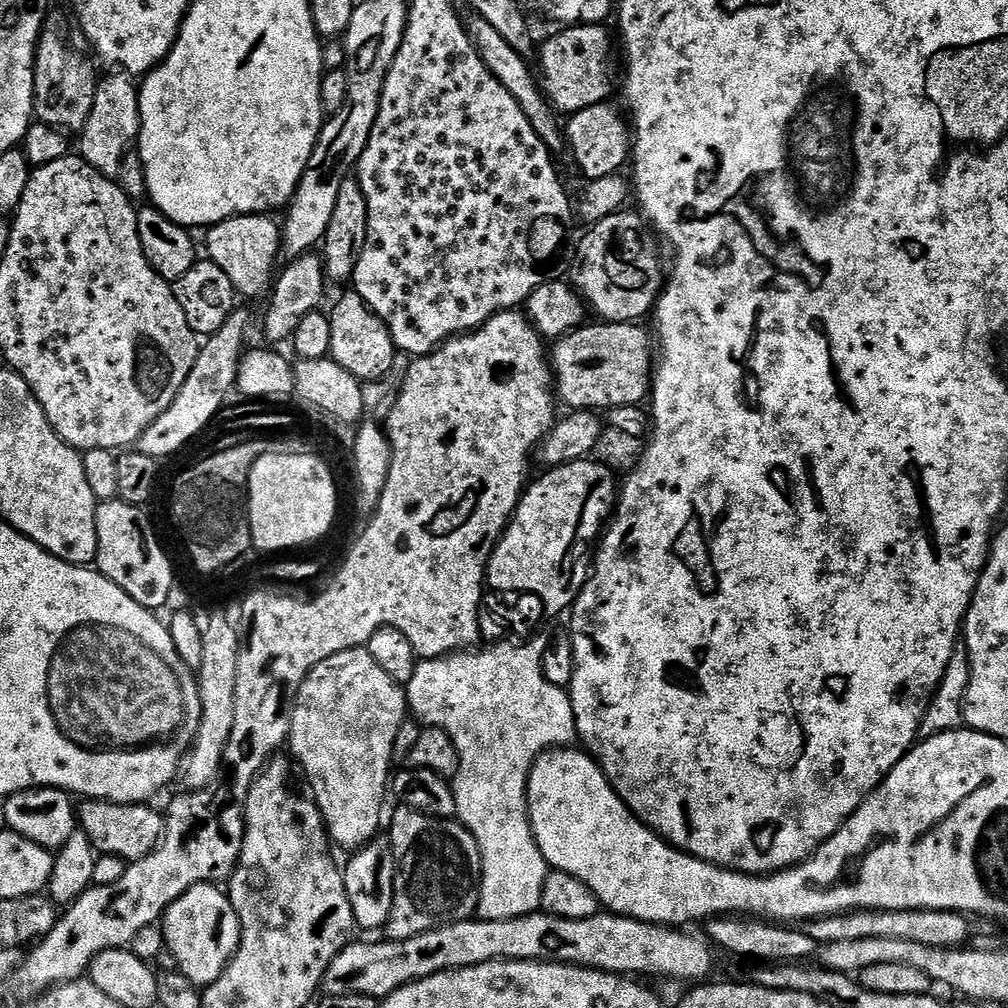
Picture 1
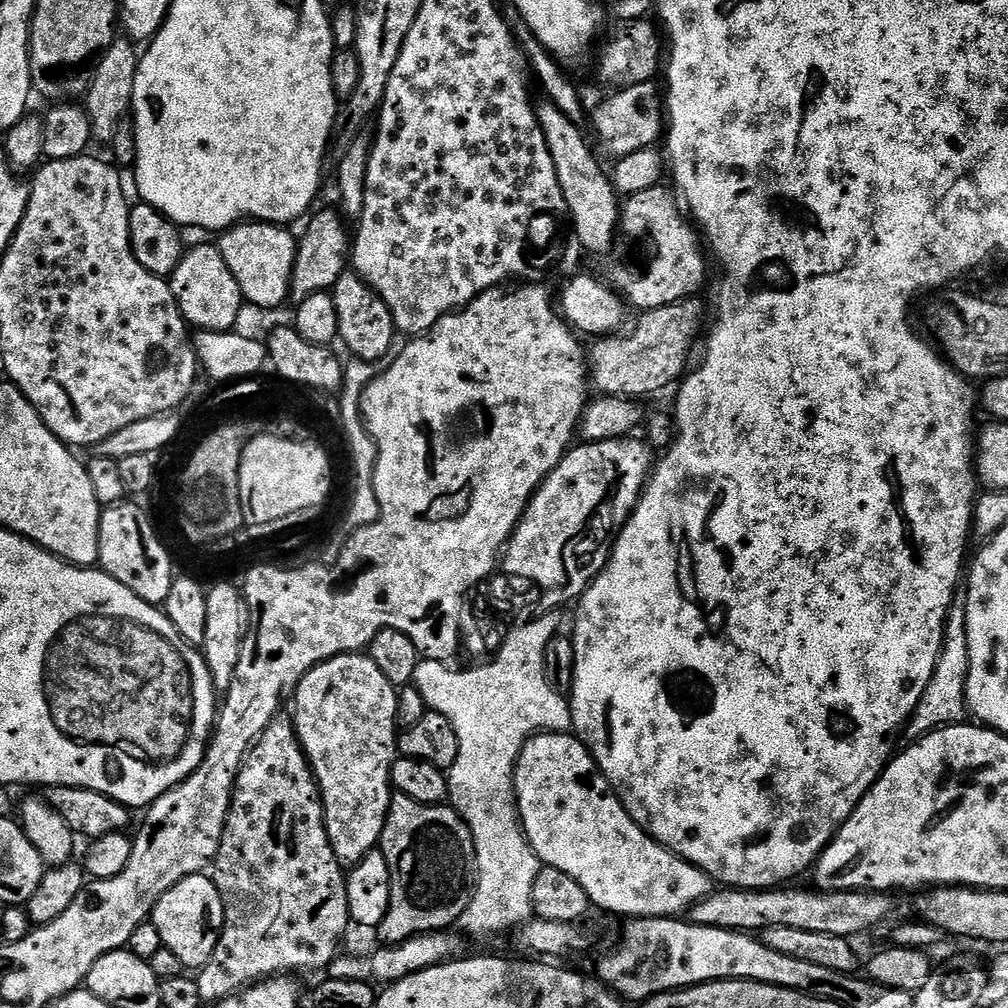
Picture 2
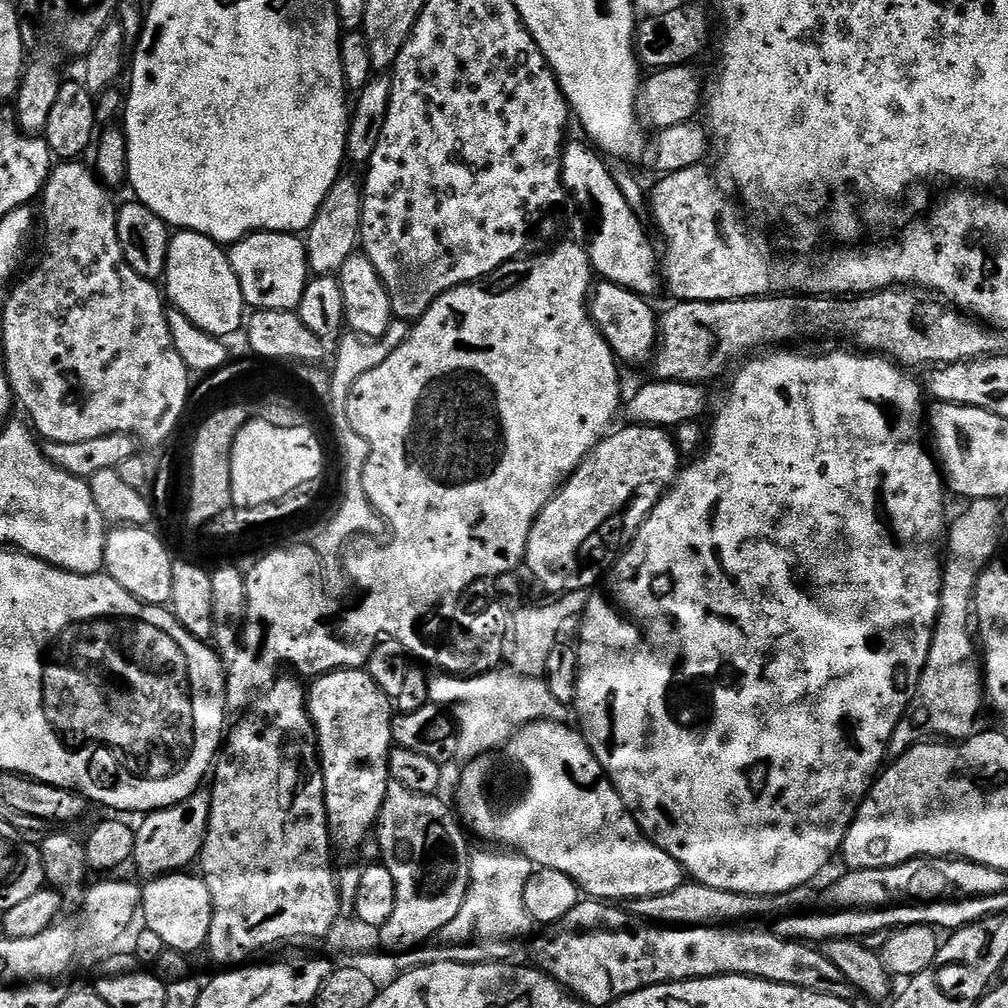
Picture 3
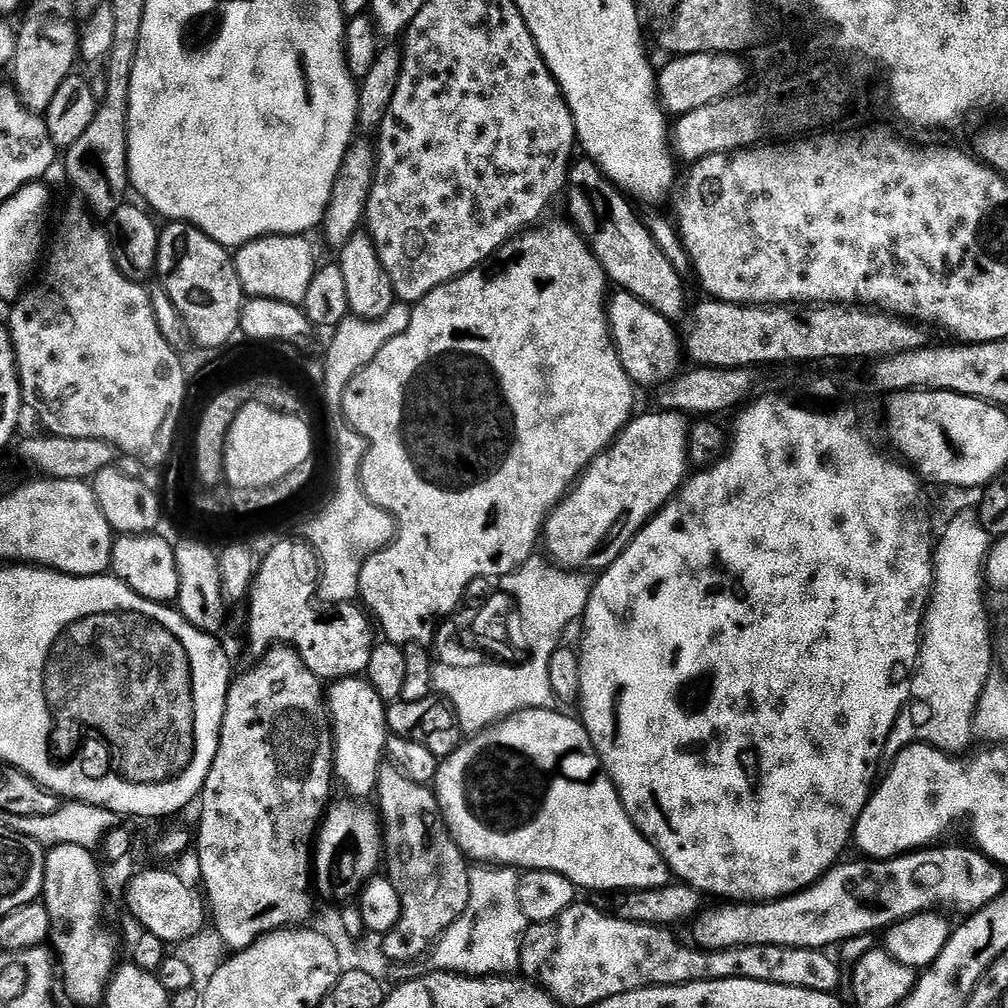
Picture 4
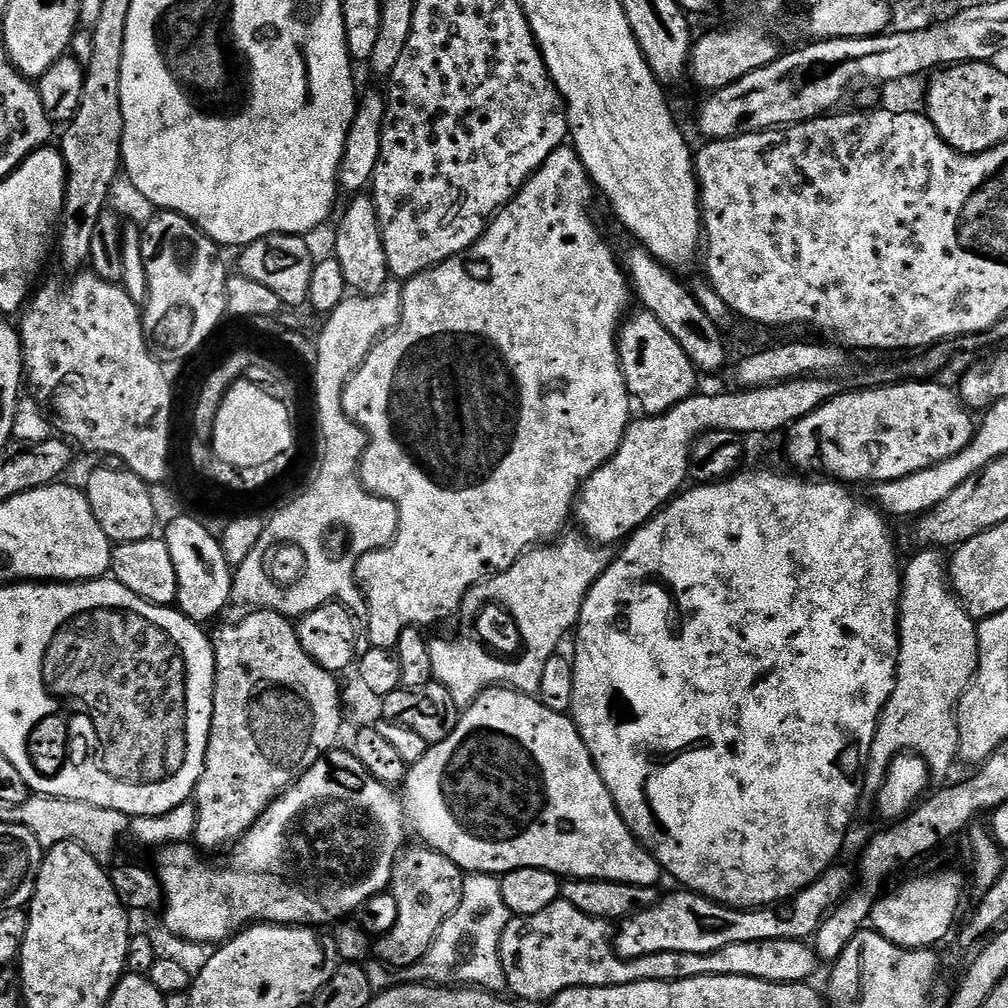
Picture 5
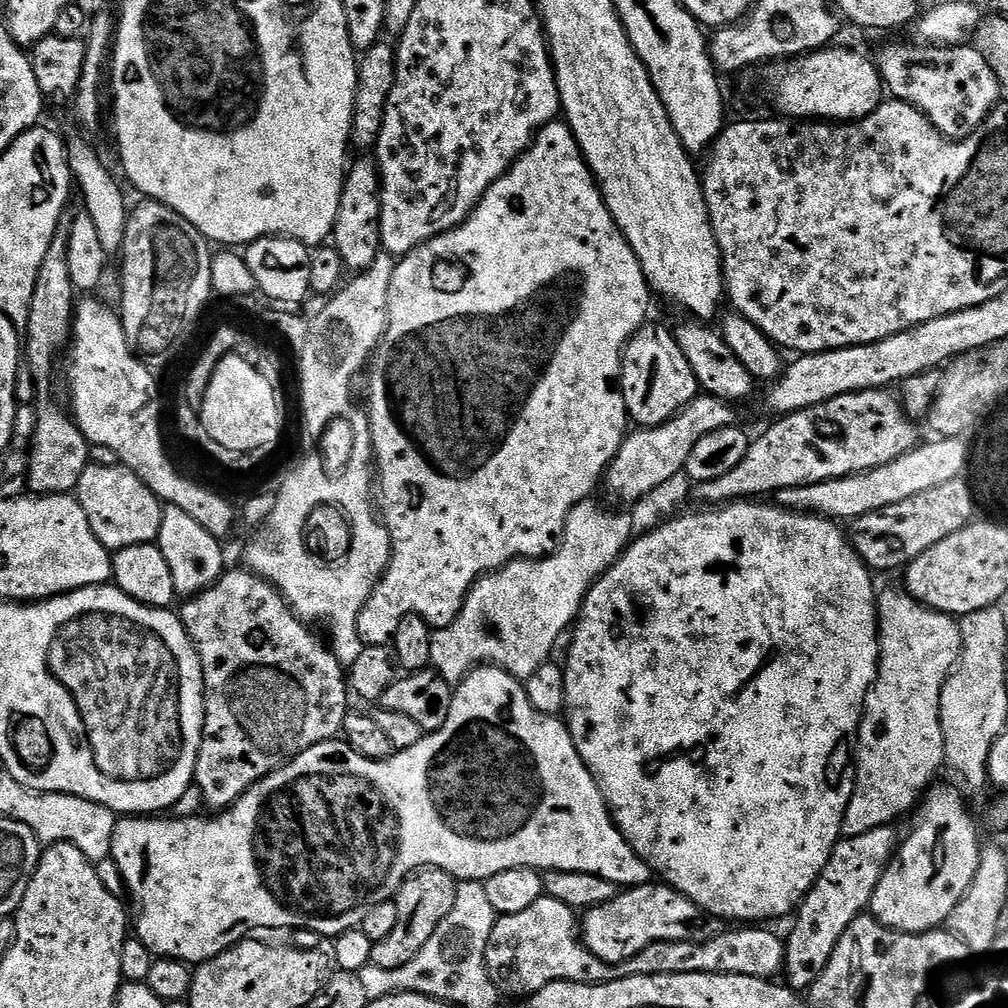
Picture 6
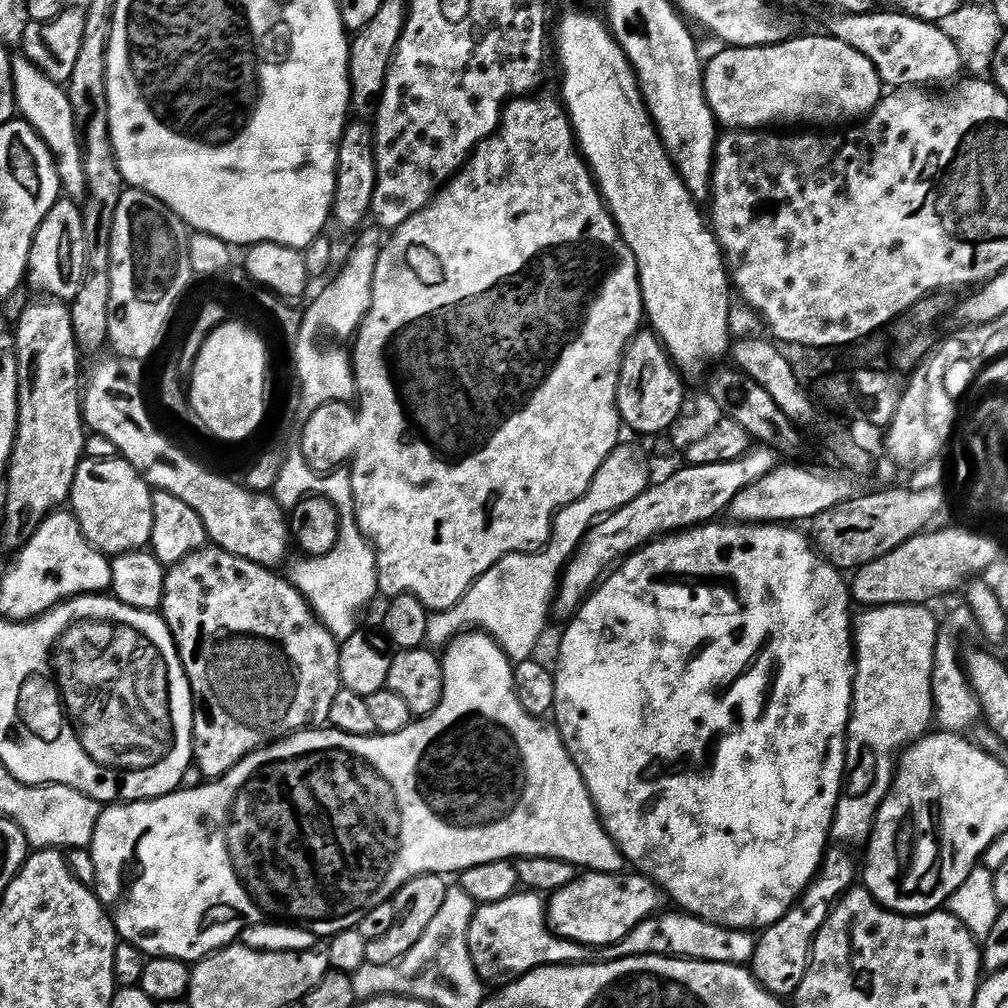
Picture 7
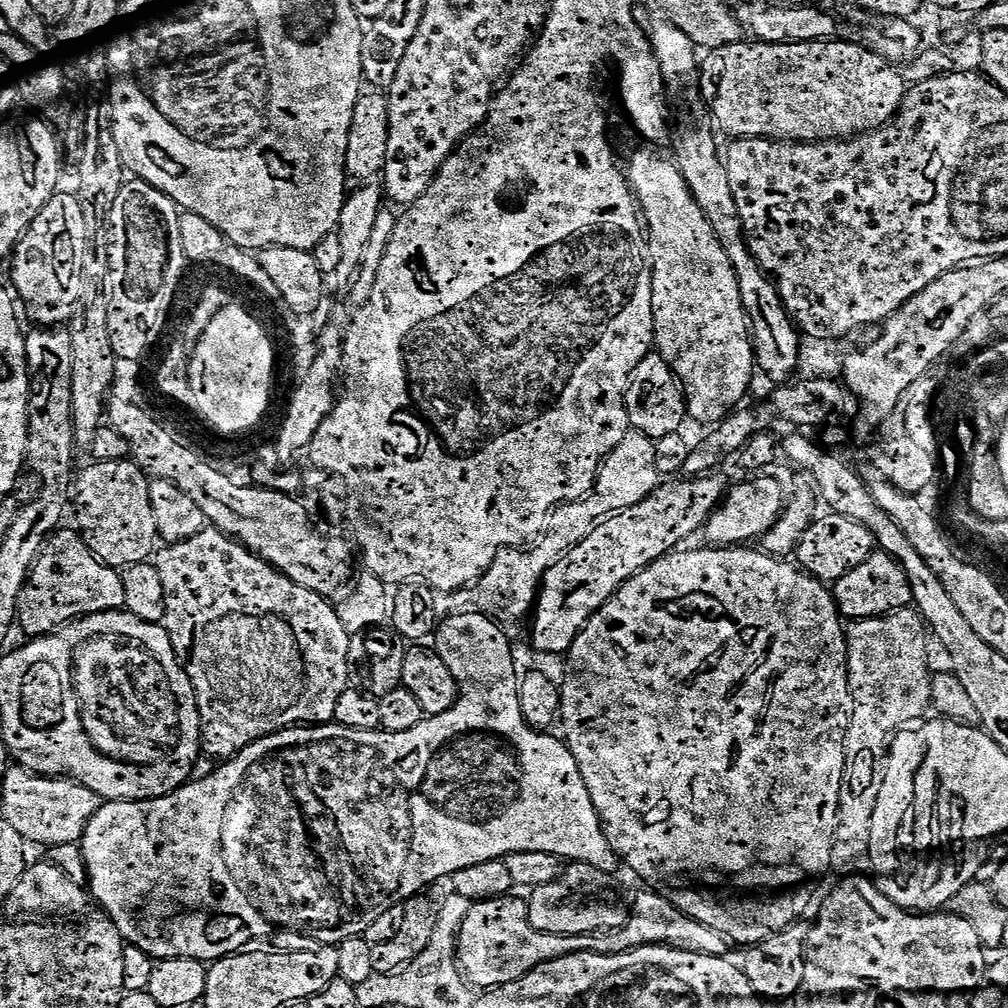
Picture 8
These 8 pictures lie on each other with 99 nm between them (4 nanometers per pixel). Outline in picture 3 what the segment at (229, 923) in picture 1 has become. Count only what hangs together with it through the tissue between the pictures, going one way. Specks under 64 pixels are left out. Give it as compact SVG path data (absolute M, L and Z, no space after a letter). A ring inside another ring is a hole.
M183 871L149 879L143 885L140 906L146 928L162 938L165 948L195 954L208 942L212 921L212 899L206 882L199 876L184 876Z

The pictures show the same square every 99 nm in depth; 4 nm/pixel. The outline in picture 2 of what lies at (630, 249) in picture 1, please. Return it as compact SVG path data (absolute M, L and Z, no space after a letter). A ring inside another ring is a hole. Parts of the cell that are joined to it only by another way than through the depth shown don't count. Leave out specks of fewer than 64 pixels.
M664 186L642 190L627 197L620 209L619 231L623 235L625 232L636 243L636 268L629 272L612 268L606 280L633 309L636 307L640 312L695 297L708 276L705 245L677 197L669 192Z

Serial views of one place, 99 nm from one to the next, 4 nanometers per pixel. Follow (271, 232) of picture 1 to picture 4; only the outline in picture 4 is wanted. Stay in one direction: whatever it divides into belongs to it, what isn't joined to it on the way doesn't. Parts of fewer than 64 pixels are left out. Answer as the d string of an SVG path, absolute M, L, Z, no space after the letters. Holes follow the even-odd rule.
M303 235L261 236L235 249L236 273L249 297L274 298L278 302L303 305L310 282L318 269L316 252Z

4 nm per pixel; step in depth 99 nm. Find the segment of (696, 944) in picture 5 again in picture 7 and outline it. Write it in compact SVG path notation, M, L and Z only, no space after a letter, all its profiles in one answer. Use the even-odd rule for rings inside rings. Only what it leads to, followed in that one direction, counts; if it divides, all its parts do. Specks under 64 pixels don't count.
M588 872L562 890L551 893L547 901L549 928L564 940L582 944L589 950L620 944L627 936L629 939L640 925L649 923L661 911L662 893L648 877L628 875Z

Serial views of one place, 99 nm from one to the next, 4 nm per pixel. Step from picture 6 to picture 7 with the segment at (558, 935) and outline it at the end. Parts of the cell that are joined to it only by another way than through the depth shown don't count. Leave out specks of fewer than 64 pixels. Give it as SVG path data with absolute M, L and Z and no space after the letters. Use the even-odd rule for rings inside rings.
M522 890L493 904L481 904L472 919L470 928L470 950L481 980L488 986L513 984L518 978L539 968L555 964L583 964L589 959L589 949L556 935L548 926L548 906L545 897L539 892ZM676 910L675 913L666 912L659 917L660 925L656 925L656 922L649 922L636 929L634 941L636 940L637 946L640 947L637 949L641 953L741 966L751 965L754 960L758 940L751 931L711 924L700 916L690 916L683 910Z

